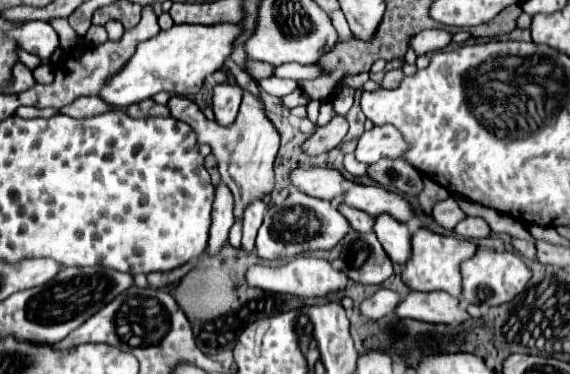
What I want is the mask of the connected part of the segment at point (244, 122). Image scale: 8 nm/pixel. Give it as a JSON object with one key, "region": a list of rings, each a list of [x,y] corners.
{"region":[[[245,91],[239,115],[229,127],[223,127],[217,121],[209,121],[203,113],[199,113],[199,107],[187,97],[175,95],[167,101],[167,107],[169,107],[169,113],[173,119],[187,123],[195,131],[199,143],[211,145],[213,155],[217,157],[217,163],[219,163],[221,179],[235,197],[235,219],[241,221],[245,207],[249,203],[269,195],[273,191],[273,183],[275,183],[273,161],[275,161],[277,149],[279,149],[279,133],[271,125],[271,121],[265,117],[263,101],[255,95],[251,95],[249,91]]]}

